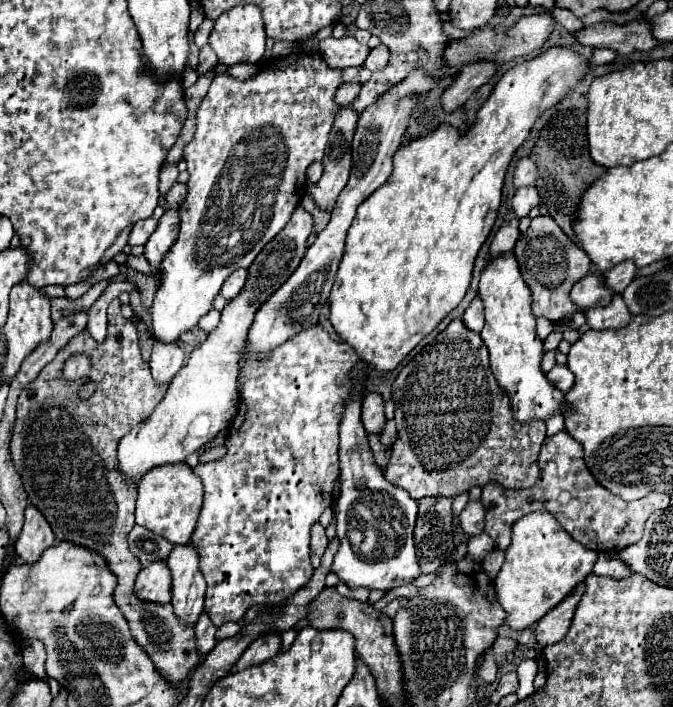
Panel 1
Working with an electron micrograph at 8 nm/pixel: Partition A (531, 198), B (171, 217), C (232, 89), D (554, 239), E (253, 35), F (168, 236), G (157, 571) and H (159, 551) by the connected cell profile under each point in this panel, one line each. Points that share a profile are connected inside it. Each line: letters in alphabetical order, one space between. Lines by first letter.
A
B F
C
D
E
G
H

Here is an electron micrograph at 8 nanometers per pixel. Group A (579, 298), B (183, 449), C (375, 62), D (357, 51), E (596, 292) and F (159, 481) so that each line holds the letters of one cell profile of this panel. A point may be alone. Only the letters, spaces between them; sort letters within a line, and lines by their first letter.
A E
B
C
D
F

